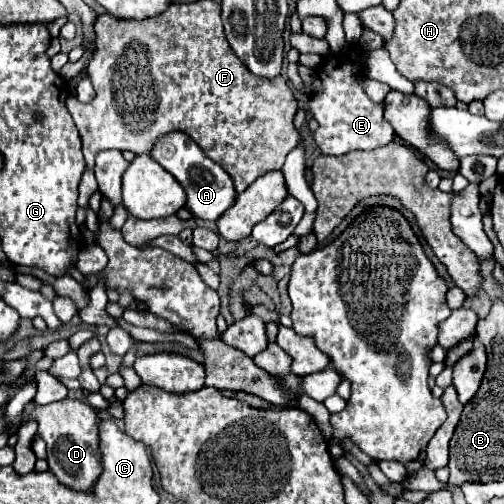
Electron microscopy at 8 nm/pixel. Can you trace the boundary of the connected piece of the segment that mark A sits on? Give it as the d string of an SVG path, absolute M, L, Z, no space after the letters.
M172 132L172 134L164 136L162 140L158 140L154 144L154 150L152 150L150 156L162 168L166 168L180 182L180 186L186 190L186 208L196 218L218 220L234 204L236 190L234 190L234 184L232 184L230 176L226 176L222 166L212 162L208 156L204 156L200 146L192 138L188 138L186 134Z

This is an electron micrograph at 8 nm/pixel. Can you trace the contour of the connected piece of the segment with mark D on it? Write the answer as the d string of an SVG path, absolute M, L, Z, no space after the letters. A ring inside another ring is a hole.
M66 398L64 402L52 402L50 406L36 406L34 402L28 402L22 414L22 422L26 422L32 416L38 420L38 434L44 438L48 446L48 470L64 486L78 492L92 492L98 476L102 474L96 410L86 402Z

